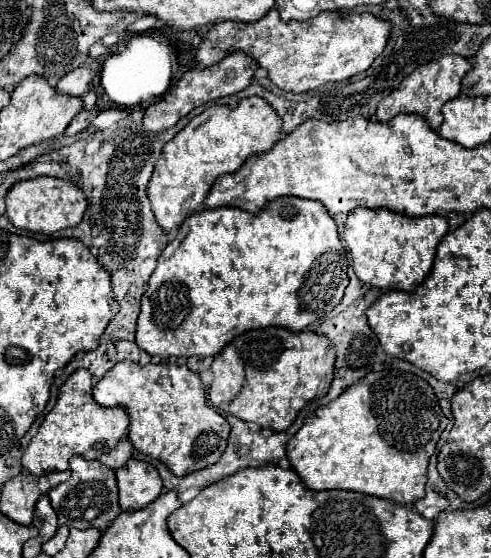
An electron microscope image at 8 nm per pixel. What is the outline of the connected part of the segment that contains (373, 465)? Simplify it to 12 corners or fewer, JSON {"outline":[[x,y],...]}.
{"outline":[[371,372],[287,442],[311,490],[413,504],[447,418]]}

